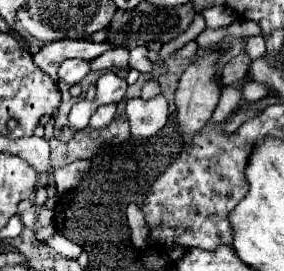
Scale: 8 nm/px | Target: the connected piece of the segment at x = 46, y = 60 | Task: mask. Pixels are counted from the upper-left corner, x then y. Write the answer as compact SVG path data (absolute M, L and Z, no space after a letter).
M58 40L58 42L46 44L38 54L34 54L34 62L48 76L52 76L52 80L54 80L59 88L60 81L57 72L64 60L68 60L68 58L90 60L90 58L96 58L96 56L104 54L106 50L110 50L108 42L92 44L88 40Z

